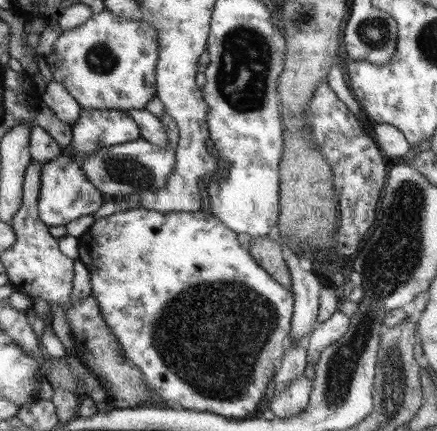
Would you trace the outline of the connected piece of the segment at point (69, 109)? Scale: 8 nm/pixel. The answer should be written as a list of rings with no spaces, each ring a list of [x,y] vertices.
[[[51,81],[46,85],[46,91],[41,94],[42,104],[48,105],[50,110],[66,125],[75,125],[82,107],[77,100],[58,81]]]

